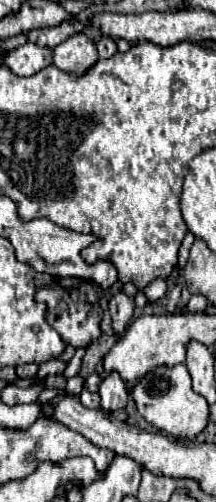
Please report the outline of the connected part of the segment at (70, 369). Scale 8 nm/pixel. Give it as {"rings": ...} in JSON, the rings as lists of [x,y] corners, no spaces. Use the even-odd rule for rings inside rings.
{"rings":[[[77,350],[77,354],[67,362],[67,366],[65,366],[65,370],[61,372],[61,376],[63,378],[73,378],[77,372],[79,372],[79,366],[81,366],[81,358],[83,358],[83,352],[85,350]]]}

